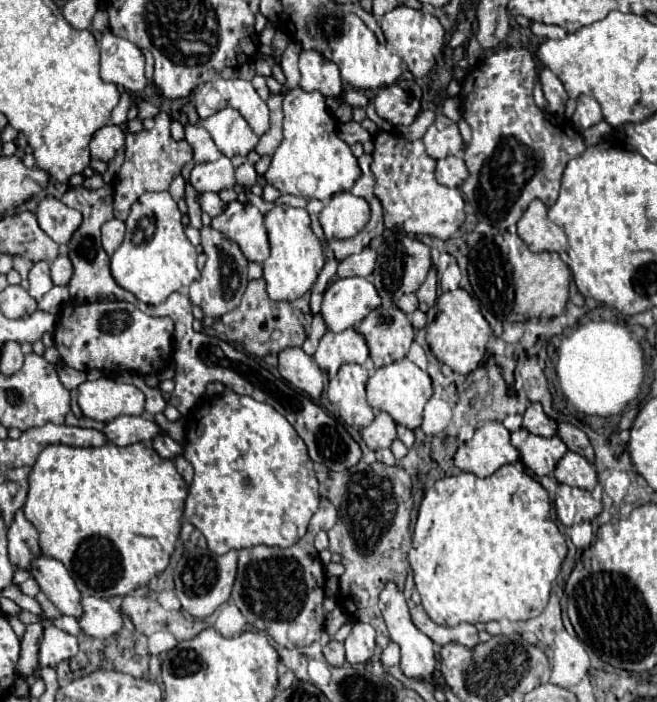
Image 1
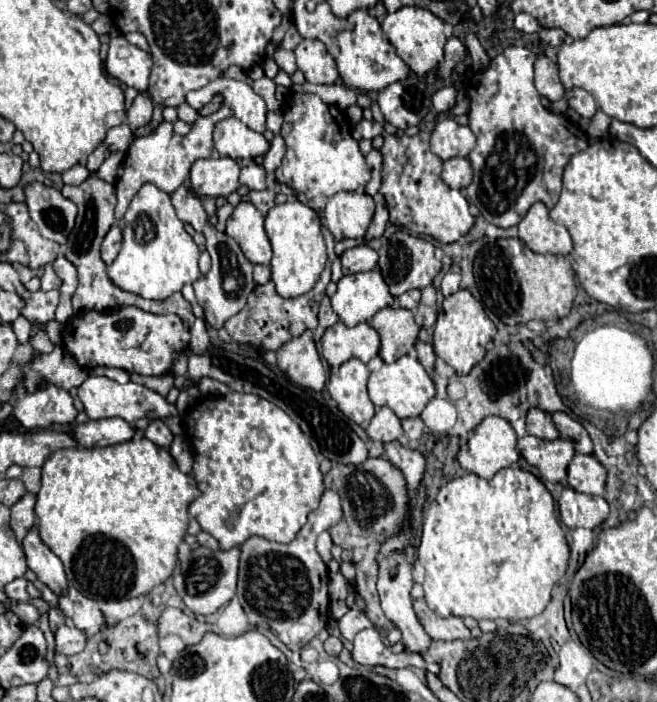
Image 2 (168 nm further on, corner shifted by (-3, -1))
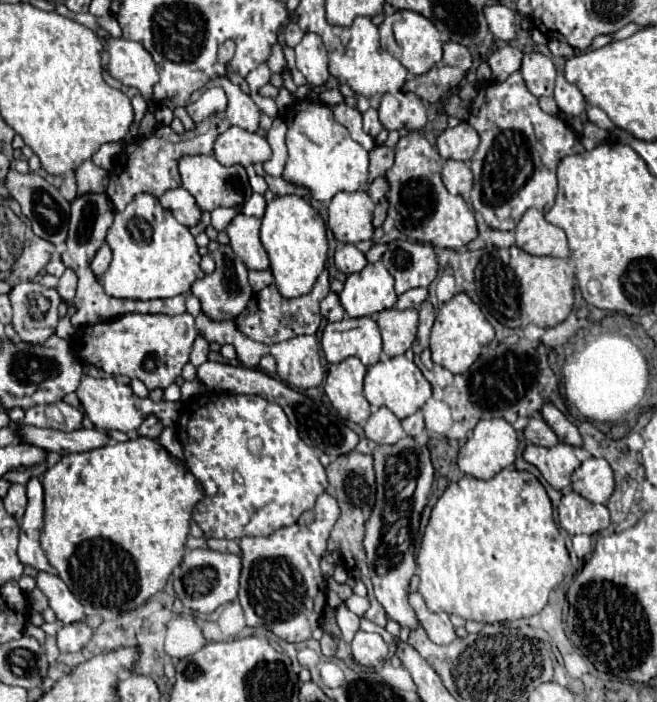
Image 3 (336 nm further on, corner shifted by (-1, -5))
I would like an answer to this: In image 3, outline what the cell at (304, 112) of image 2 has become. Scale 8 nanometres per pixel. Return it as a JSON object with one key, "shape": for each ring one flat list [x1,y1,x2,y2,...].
{"shape":[[308,104,286,118,288,162,284,180,304,186,314,194,314,200,330,202,338,192,356,192,368,188,368,152,350,138,348,130,338,124,332,110,324,104]]}

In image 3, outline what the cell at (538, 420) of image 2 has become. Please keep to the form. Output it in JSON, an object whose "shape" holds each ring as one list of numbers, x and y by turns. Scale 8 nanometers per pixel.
{"shape":[[536,414,530,418,530,424,524,428,524,438,536,446,554,446,558,444,558,436,550,430,550,426]]}

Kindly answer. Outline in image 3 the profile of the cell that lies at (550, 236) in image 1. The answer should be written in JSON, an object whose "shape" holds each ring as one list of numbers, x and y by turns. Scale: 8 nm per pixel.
{"shape":[[536,208,524,212,522,220,514,228,516,245,534,256,556,256,568,258,568,242,562,228,544,220,544,214]]}

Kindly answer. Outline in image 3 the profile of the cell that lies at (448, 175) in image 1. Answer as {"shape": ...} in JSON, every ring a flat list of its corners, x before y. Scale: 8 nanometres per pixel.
{"shape":[[446,160,442,166,442,182,450,194,468,194,472,190,472,170,466,162]]}

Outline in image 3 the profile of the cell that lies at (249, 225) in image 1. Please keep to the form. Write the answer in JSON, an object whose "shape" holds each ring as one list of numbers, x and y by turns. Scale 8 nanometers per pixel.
{"shape":[[238,214,226,228,226,234,230,236,230,248,242,258,242,262,250,270,266,270,270,266,258,230,260,218,246,214]]}

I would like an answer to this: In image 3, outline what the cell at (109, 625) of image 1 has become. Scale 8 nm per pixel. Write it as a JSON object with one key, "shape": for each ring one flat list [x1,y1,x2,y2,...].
{"shape":[[40,572,40,576,36,576,36,584,44,592,44,596,50,600,50,608,56,612,56,616,62,624,72,624,72,622,84,620,82,604,74,598,74,594,56,574]]}

